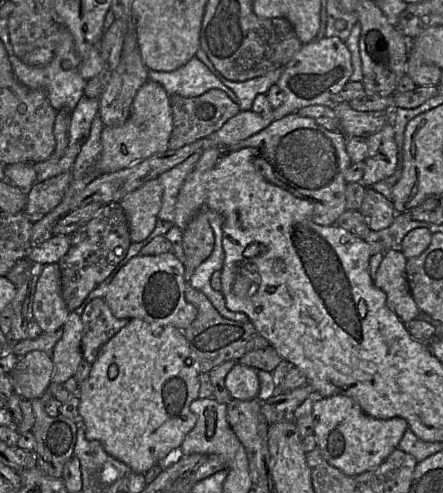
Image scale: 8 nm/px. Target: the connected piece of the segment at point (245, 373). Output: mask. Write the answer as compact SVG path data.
M236 363L228 372L225 384L231 397L234 399L257 399L260 390L257 369L240 363Z

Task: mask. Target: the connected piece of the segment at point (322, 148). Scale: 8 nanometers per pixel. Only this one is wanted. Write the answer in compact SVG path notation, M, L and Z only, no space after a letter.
M295 112L229 146L226 152L248 147L256 149L254 165L264 178L296 197L311 201L314 207L313 222L329 226L346 210L345 174L352 164L346 152L346 139L342 132L329 131L312 118Z

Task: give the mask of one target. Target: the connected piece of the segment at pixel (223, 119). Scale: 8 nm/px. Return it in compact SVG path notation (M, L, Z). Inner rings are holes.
M211 89L200 96L191 98L176 94L170 95L170 105L172 109L173 129L168 147L171 150L180 149L211 135L241 111L239 105L219 89Z

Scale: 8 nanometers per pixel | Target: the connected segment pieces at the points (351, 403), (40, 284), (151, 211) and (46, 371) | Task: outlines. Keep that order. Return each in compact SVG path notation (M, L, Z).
M345 395L317 397L312 416L321 454L330 465L348 476L357 476L380 466L398 448L409 428L407 421L400 417L380 420L368 416L356 400Z
M58 263L44 265L36 285L33 316L43 333L62 328L70 314L62 295L61 271Z
M158 178L151 179L139 188L126 194L120 201L129 224L132 242L145 240L154 230L162 206L162 184Z
M31 351L18 359L10 377L14 392L32 400L41 398L48 389L54 372L52 358L43 351Z

